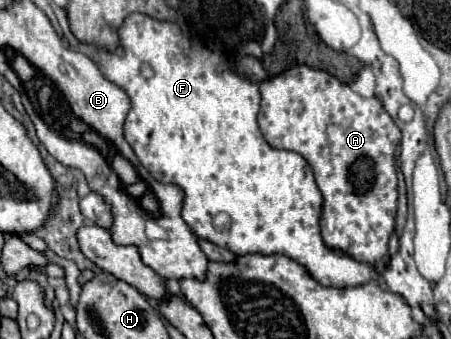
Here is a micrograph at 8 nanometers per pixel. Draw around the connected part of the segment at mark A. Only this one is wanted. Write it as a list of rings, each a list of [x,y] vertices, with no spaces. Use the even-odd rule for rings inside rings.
[[[292,66],[278,76],[266,78],[260,84],[260,94],[262,104],[258,126],[268,144],[302,154],[314,172],[316,184],[324,196],[320,214],[324,244],[330,248],[342,248],[346,254],[366,264],[376,264],[382,260],[388,254],[388,240],[394,232],[398,202],[394,152],[400,142],[398,126],[382,106],[382,100],[378,96],[366,100],[332,74],[310,66]]]

